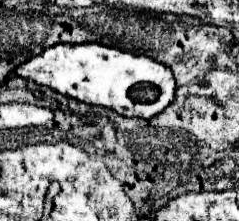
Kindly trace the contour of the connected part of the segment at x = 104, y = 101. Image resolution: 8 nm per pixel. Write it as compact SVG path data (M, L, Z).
M60 43L48 47L40 55L22 63L16 73L82 103L108 107L118 115L140 119L152 119L162 113L174 101L178 87L174 81L174 73L170 73L170 67L160 65L150 57L132 55L122 49L106 47L100 43Z

